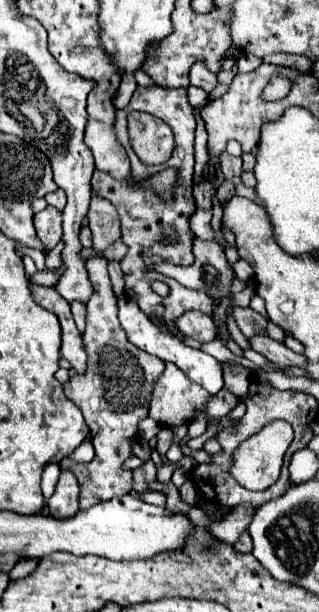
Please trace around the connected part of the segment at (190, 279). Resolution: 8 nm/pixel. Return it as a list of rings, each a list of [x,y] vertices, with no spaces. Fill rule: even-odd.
[[[194,238],[194,264],[190,266],[172,266],[160,264],[158,272],[178,280],[182,286],[192,290],[206,292],[212,300],[224,302],[232,300],[232,280],[234,270],[226,260],[224,248],[218,242],[204,242]]]

